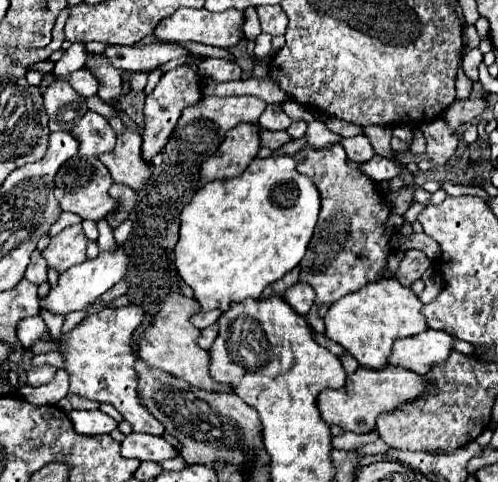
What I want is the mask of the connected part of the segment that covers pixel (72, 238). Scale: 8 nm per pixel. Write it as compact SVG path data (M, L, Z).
M72 225L50 239L50 245L42 251L42 257L48 261L48 267L62 273L86 259L86 243L88 239L82 225Z

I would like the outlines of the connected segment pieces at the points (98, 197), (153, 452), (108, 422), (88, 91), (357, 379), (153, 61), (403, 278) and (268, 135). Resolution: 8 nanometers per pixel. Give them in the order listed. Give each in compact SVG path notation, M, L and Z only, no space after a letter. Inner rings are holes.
M74 155L72 159L68 159L58 169L54 185L56 185L56 199L60 201L62 211L76 213L82 219L98 221L98 219L104 219L114 209L116 201L108 195L108 189L112 185L110 173L106 171L106 167L96 157L78 157L78 155Z
M130 433L128 437L124 437L120 453L122 457L138 461L164 461L176 457L174 447L164 437L140 433Z
M100 409L94 411L70 411L68 413L74 429L82 435L100 435L100 433L110 433L112 429L118 427L118 423L102 413Z
M78 69L78 71L74 71L72 75L66 77L66 81L68 81L74 89L78 89L80 95L90 97L90 95L96 95L96 93L98 93L98 81L96 81L96 77L94 77L88 69Z
M386 365L382 369L368 369L368 367L358 367L356 373L346 377L346 385L342 389L324 389L316 403L320 409L322 419L328 425L338 425L342 431L352 431L352 433L368 433L376 417L392 411L394 407L400 407L406 401L416 399L422 391L426 391L426 381L422 375L414 375L412 371Z
M162 43L162 45L146 45L146 47L114 45L114 47L106 49L104 55L120 71L148 71L148 69L160 67L172 59L178 59L182 55L190 55L190 51L178 43Z
M412 249L412 251L406 251L406 255L402 257L400 267L398 267L398 271L394 273L394 277L396 277L404 287L410 287L414 281L418 281L418 279L424 275L424 271L426 271L428 267L430 267L428 257L426 257L422 251Z
M260 131L260 139L262 139L262 147L268 147L272 151L278 151L284 143L292 141L288 131Z

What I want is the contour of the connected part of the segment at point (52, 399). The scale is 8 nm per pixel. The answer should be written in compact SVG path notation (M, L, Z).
M58 369L56 377L42 387L20 387L18 389L18 397L36 407L56 405L62 397L66 397L66 393L68 393L68 379L62 369Z

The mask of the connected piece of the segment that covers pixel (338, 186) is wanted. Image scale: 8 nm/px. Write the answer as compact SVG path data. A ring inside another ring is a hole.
M340 143L328 149L304 147L294 155L294 161L296 171L310 177L320 191L320 215L314 237L300 261L300 281L314 287L318 305L332 305L340 297L364 287L368 281L380 279L382 267L390 255L388 247L382 249L382 233L390 207L378 193L376 183L348 163Z

